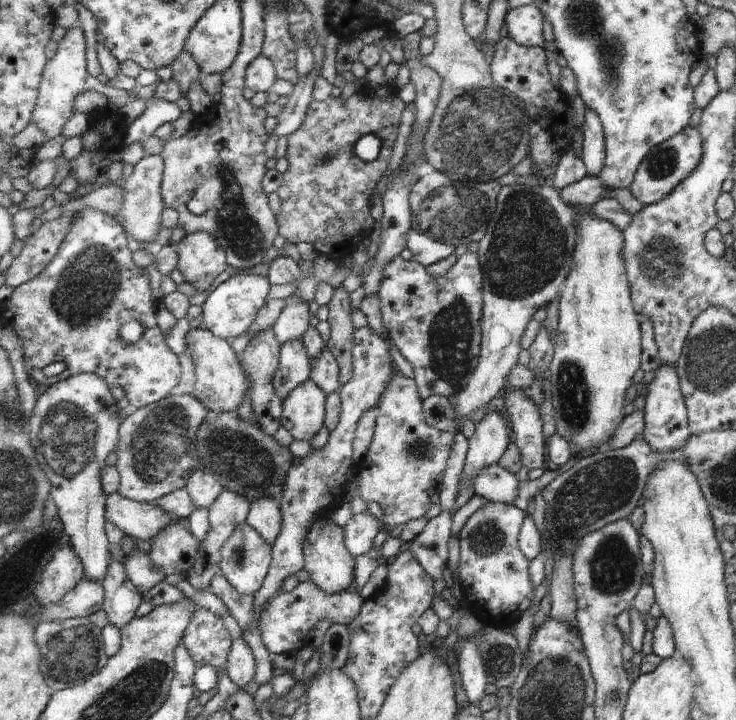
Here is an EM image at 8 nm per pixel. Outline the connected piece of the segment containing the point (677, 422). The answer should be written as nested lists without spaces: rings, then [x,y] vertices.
[[[661,362],[655,370],[654,379],[646,384],[646,388],[642,405],[644,428],[641,432],[645,441],[656,451],[670,452],[685,445],[692,434],[689,429],[684,397],[679,387],[677,369]]]

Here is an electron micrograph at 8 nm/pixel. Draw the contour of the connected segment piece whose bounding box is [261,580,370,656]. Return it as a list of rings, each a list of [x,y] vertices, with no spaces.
[[[309,580],[300,583],[293,591],[278,593],[269,603],[266,603],[261,616],[261,631],[265,645],[274,654],[298,655],[304,647],[311,645],[310,632],[318,624],[318,620],[332,620],[333,624],[352,624],[363,611],[363,606],[369,602],[355,590],[340,594],[327,593],[320,585]]]

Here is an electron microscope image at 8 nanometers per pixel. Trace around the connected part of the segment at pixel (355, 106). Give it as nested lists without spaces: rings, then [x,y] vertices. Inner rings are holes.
[[[391,85],[374,88],[367,86],[359,90],[346,102],[340,98],[330,97],[325,101],[312,101],[304,126],[288,137],[290,170],[284,173],[283,184],[278,189],[282,199],[282,208],[277,219],[281,225],[281,234],[289,242],[311,242],[319,254],[332,257],[337,262],[358,252],[364,242],[374,232],[376,219],[371,211],[371,198],[380,184],[380,180],[388,174],[392,166],[394,148],[400,136],[402,114],[408,108],[407,103],[398,96],[398,90]],[[377,134],[382,139],[382,156],[375,161],[366,162],[356,152],[356,145],[362,136]]]

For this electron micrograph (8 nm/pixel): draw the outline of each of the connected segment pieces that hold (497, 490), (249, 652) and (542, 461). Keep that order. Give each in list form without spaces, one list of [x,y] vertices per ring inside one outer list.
[[[502,463],[485,468],[477,479],[474,479],[475,494],[485,496],[495,503],[513,502],[520,494],[520,478],[515,472],[508,470]]]
[[[244,636],[234,640],[229,656],[228,674],[231,680],[241,688],[257,680],[257,658],[255,650],[247,643]]]
[[[516,388],[506,397],[506,406],[526,468],[534,470],[550,466],[540,407],[523,389]]]

